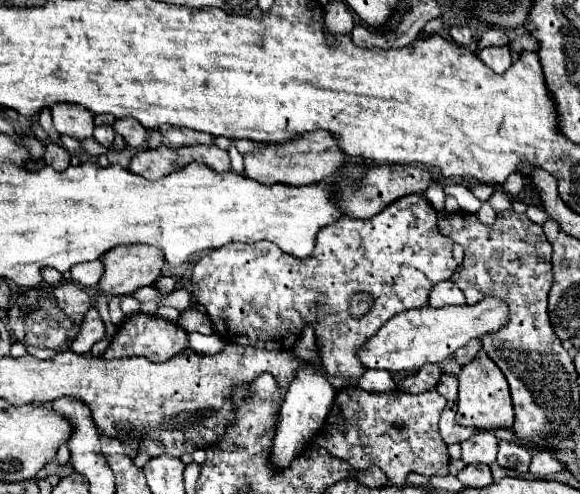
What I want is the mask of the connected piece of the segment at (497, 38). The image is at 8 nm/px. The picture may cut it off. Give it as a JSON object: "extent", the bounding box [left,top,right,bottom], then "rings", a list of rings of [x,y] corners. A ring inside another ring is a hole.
{"extent":[476,30,506,54],"rings":[[[490,30],[482,36],[482,40],[478,42],[478,48],[476,48],[476,54],[482,50],[482,48],[488,48],[488,46],[500,46],[500,42],[506,42],[506,38],[500,36],[498,30]]]}

